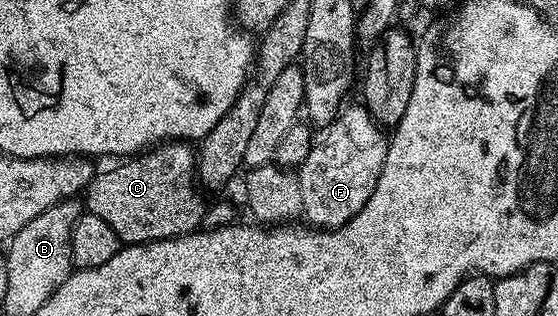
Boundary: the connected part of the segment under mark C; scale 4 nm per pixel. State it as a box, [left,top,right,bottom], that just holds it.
[84,140,207,246]

